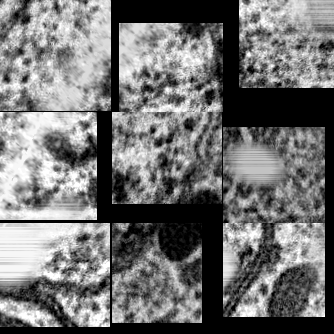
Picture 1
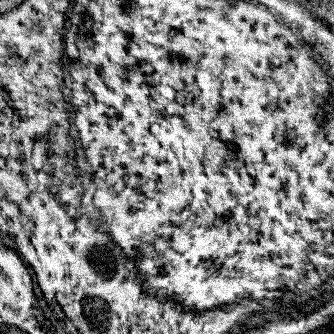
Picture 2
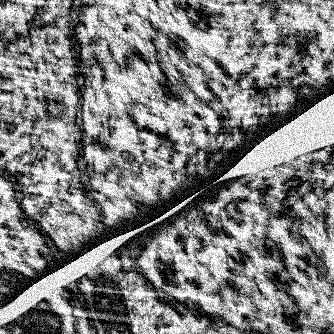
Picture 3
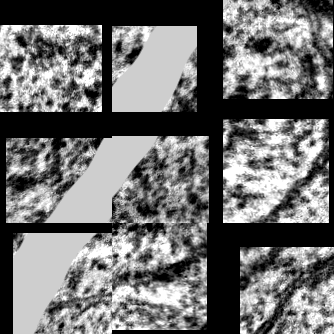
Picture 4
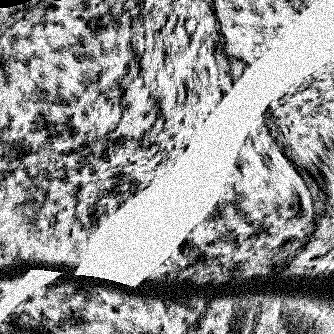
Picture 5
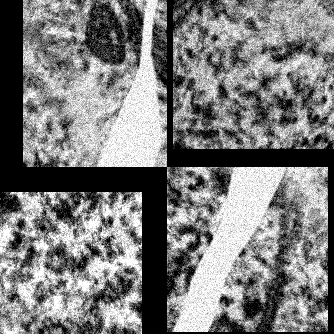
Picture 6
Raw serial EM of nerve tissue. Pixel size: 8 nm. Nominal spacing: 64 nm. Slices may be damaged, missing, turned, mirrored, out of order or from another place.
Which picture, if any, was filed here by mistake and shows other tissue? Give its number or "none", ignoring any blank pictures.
none

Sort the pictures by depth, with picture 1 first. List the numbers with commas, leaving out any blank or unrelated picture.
1, 2, 6, 3, 5, 4

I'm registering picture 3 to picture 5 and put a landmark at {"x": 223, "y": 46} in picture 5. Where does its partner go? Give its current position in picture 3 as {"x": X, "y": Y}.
{"x": 74, "y": 4}

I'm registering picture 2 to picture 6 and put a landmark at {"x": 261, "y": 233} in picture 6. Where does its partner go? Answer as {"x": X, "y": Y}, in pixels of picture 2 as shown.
{"x": 92, "y": 136}

